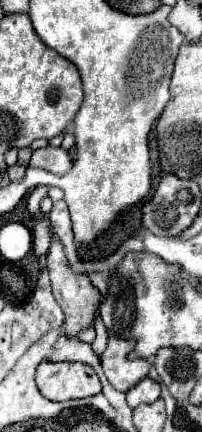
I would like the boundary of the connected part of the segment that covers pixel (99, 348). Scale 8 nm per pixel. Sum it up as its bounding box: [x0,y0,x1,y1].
[92,313,108,357]

